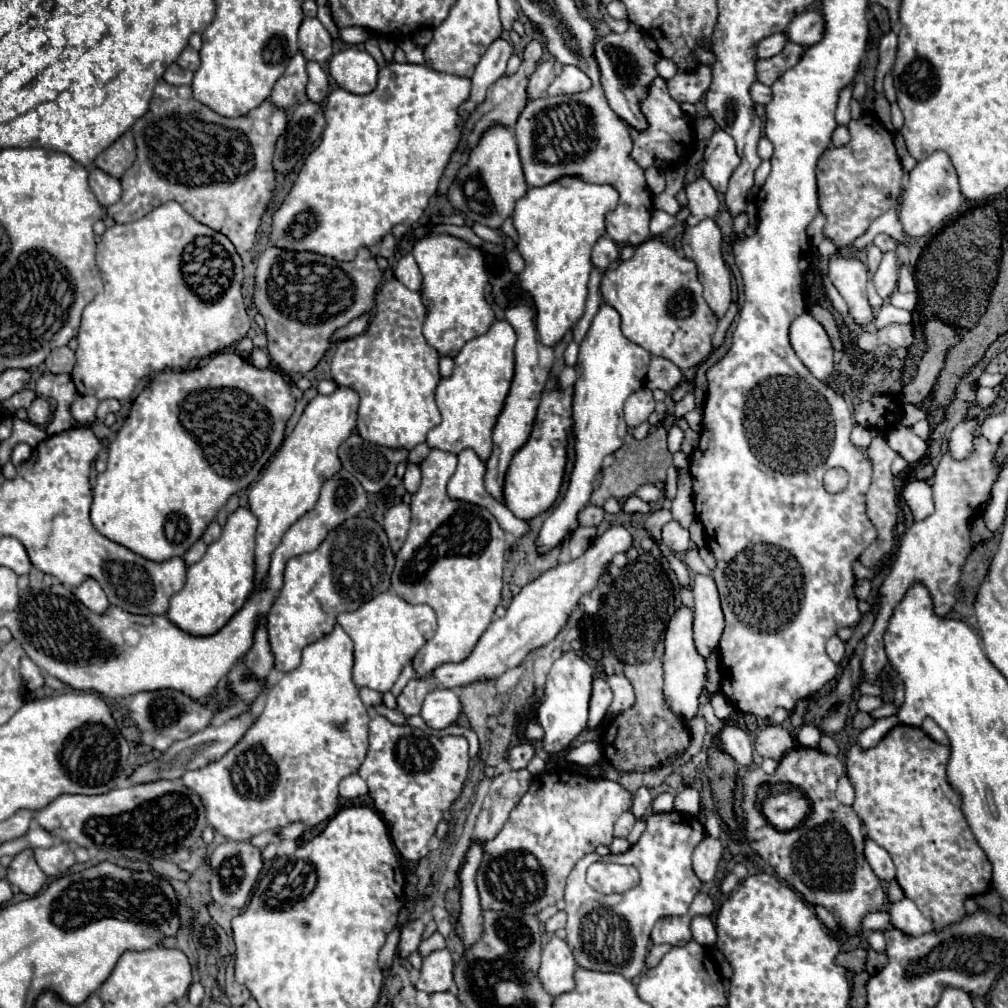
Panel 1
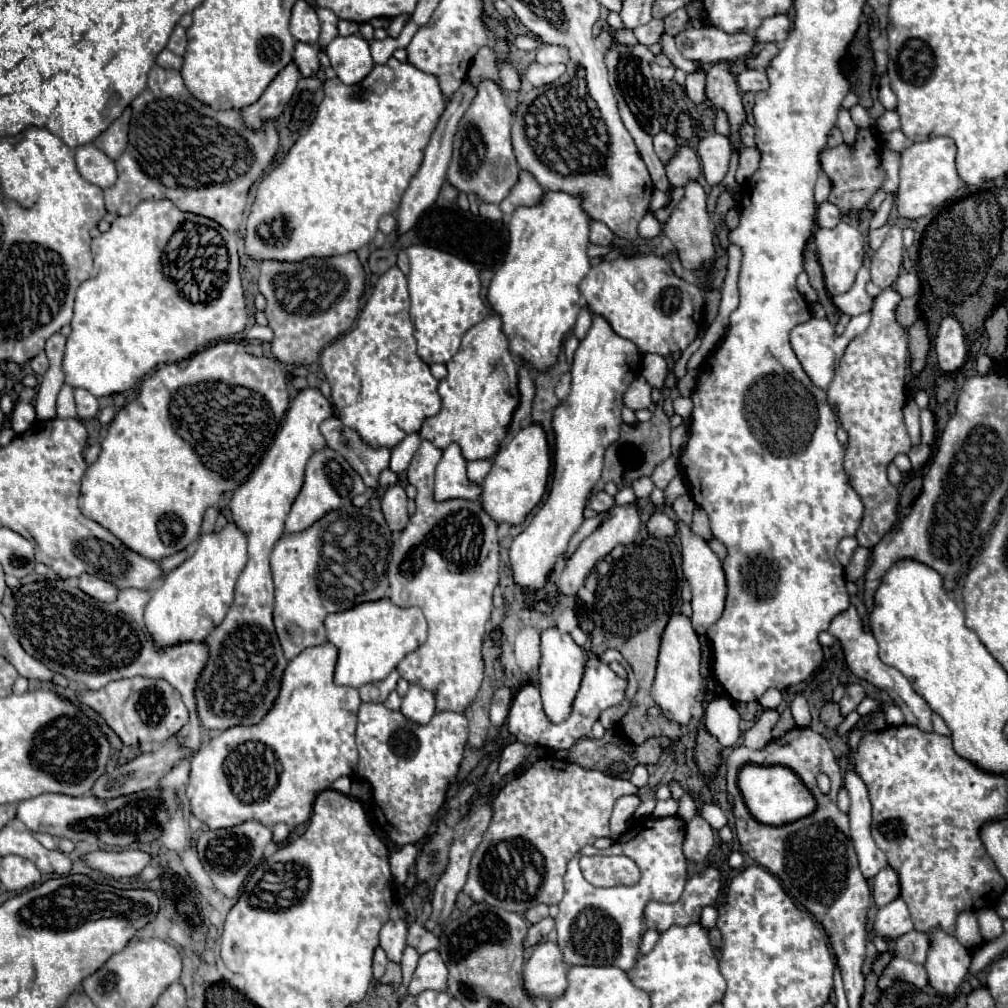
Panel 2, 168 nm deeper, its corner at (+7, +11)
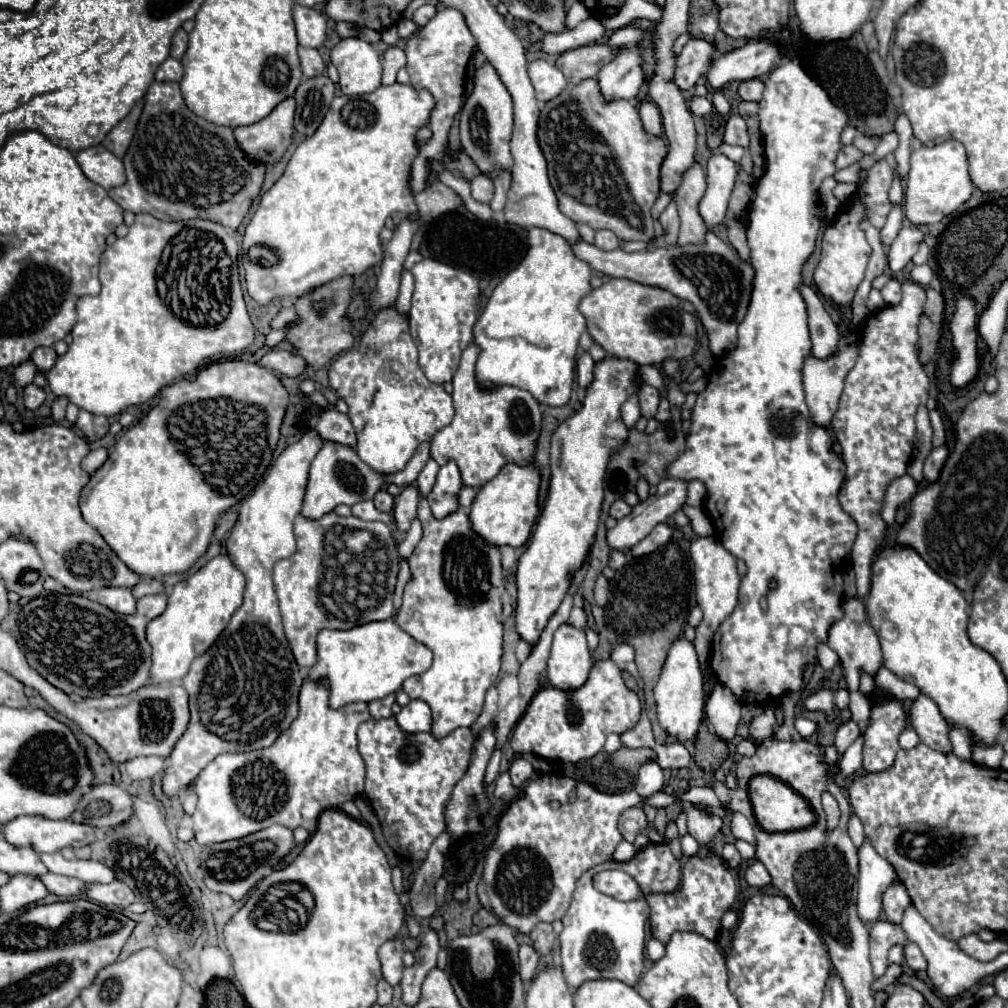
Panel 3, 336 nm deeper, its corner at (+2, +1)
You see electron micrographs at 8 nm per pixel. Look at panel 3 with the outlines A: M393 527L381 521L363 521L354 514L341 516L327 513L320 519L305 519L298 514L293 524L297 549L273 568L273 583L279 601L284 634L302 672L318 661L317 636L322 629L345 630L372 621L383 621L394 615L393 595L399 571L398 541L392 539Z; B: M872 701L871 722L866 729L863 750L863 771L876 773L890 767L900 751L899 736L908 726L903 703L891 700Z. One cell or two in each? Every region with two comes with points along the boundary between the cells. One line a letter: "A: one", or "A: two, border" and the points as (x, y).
A: one
B: one

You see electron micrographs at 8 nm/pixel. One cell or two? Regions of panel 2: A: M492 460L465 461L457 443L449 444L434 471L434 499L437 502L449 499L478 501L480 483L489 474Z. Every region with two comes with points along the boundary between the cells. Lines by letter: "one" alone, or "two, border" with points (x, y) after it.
A: two, border (468, 462), (465, 467), (466, 476), (479, 484)

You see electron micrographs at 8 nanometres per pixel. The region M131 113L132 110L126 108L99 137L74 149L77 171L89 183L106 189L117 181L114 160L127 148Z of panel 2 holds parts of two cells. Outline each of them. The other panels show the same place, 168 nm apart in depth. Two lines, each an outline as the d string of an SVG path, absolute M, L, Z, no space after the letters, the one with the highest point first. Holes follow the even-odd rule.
M129 107L126 108L124 113L105 129L104 133L92 141L110 159L119 159L127 148L131 113L132 110Z
M93 142L75 148L74 155L77 171L89 183L106 189L117 181L114 159L101 152Z

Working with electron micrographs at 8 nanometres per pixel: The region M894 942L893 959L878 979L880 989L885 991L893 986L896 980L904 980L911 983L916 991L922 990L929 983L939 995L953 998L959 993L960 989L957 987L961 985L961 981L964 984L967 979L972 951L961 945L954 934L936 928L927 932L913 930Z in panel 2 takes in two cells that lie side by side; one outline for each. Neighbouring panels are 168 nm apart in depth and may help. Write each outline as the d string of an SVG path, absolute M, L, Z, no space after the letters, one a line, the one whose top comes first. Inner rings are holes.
M929 929L926 935L928 935L930 943L925 961L928 983L937 994L953 998L960 991L957 987L961 985L961 981L964 984L967 979L967 971L969 971L969 966L972 961L972 951L969 951L969 949L961 945L959 940L954 937L954 934L945 933L941 929Z
M910 931L895 942L893 959L879 976L879 988L886 990L894 985L896 980L911 983L916 991L928 985L925 961L930 946L926 932Z

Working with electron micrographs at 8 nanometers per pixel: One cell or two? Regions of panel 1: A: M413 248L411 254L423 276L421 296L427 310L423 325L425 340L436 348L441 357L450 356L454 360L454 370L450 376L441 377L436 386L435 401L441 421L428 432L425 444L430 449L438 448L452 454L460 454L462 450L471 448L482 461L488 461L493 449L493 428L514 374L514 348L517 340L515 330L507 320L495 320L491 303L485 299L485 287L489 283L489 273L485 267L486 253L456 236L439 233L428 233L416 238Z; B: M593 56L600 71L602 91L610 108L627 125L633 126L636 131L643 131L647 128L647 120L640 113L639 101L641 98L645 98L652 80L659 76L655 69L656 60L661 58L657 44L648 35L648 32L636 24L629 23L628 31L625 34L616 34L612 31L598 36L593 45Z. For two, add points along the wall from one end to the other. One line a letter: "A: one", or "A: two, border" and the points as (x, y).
A: two, border (495, 320), (483, 333), (470, 339), (455, 354), (453, 359)
B: one

